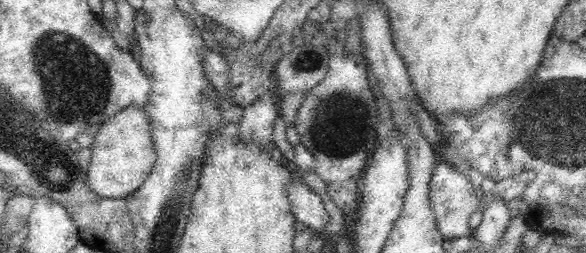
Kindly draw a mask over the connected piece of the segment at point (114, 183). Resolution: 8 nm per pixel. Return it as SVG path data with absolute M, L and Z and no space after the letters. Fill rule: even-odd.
M126 107L92 130L91 158L86 170L89 188L100 197L122 198L134 193L150 175L157 158L148 116L142 107Z

